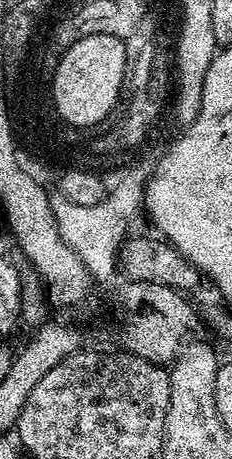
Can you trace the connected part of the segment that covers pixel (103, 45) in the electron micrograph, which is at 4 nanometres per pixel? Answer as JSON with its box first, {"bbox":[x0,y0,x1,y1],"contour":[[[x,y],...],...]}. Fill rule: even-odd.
{"bbox":[55,35,129,123],"contour":[[[93,35],[85,41],[77,42],[67,63],[59,66],[59,79],[55,79],[55,95],[59,95],[59,111],[75,123],[91,123],[97,119],[100,123],[116,110],[115,102],[119,99],[119,90],[123,87],[123,78],[129,75],[128,44],[115,35]]]}

